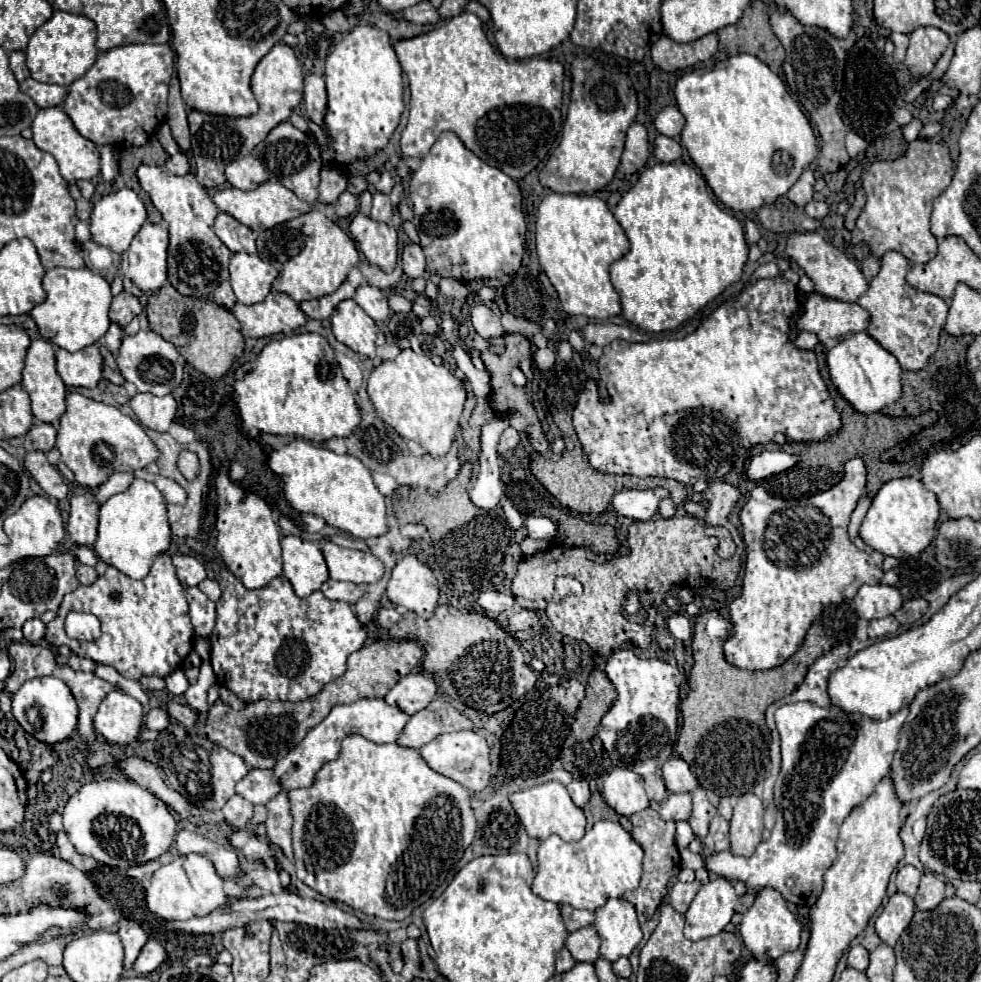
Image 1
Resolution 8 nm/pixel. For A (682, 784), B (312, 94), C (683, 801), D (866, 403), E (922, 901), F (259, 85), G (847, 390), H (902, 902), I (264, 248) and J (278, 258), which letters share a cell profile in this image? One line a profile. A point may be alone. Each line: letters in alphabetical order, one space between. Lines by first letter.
A
B
C
D G
E
F
H
I J

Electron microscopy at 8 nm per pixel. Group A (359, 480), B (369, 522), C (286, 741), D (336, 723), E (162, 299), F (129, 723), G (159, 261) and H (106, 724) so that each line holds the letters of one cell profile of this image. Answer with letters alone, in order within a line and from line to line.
A B
C
D
E
F H
G

